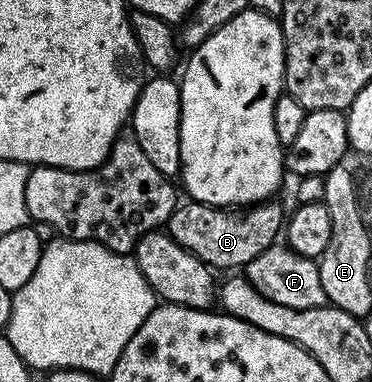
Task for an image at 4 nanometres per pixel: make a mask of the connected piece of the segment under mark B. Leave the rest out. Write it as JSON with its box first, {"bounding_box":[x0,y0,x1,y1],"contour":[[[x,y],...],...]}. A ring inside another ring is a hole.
{"bounding_box":[165,199,285,270],"contour":[[[268,199],[250,207],[227,207],[200,205],[198,203],[176,204],[173,215],[165,226],[165,232],[185,251],[197,255],[212,270],[242,270],[250,261],[257,259],[261,251],[280,240],[285,229],[285,212],[278,200]]]}

